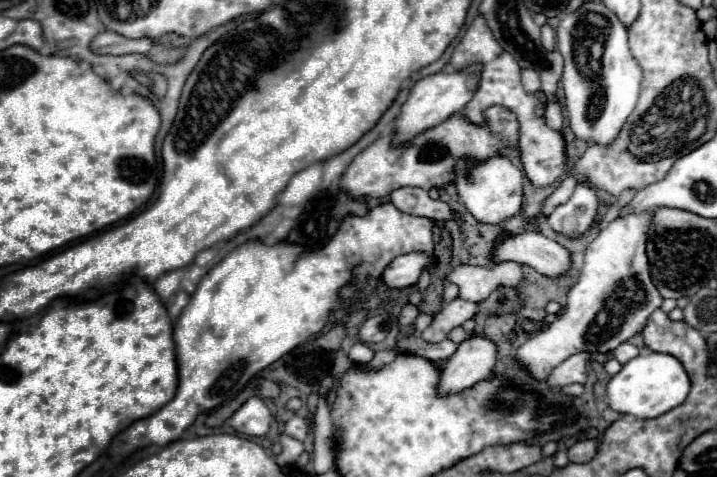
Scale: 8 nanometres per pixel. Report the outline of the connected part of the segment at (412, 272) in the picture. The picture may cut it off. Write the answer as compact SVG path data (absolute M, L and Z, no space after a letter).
M408 253L396 257L382 273L382 283L388 289L406 289L408 285L414 285L422 273L424 267L428 267L434 259L426 253Z

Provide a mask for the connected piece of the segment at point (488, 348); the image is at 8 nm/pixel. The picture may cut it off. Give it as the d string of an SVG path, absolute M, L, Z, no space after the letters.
M470 337L458 345L458 351L444 363L438 379L438 395L460 393L478 381L490 377L496 363L496 345L486 337Z

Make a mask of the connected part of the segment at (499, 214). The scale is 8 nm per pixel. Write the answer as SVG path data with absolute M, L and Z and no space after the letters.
M504 155L488 157L486 161L472 161L460 157L454 165L454 187L462 205L482 223L498 225L502 219L520 213L524 199L524 171L510 163Z

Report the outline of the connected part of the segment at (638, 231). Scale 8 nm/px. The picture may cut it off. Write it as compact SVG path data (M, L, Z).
M648 211L614 219L586 247L580 279L568 293L568 305L564 309L566 313L558 317L546 331L534 333L534 337L518 347L516 361L524 365L536 381L544 381L554 367L574 353L614 351L620 343L640 333L650 313L662 305L662 297L650 279L650 265L646 259L648 225Z

